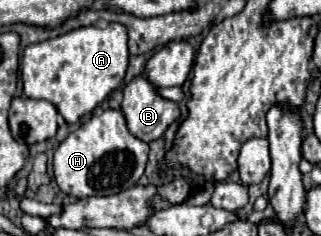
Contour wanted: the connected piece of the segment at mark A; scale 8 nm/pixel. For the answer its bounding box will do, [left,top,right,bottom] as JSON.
[21,24,129,122]

